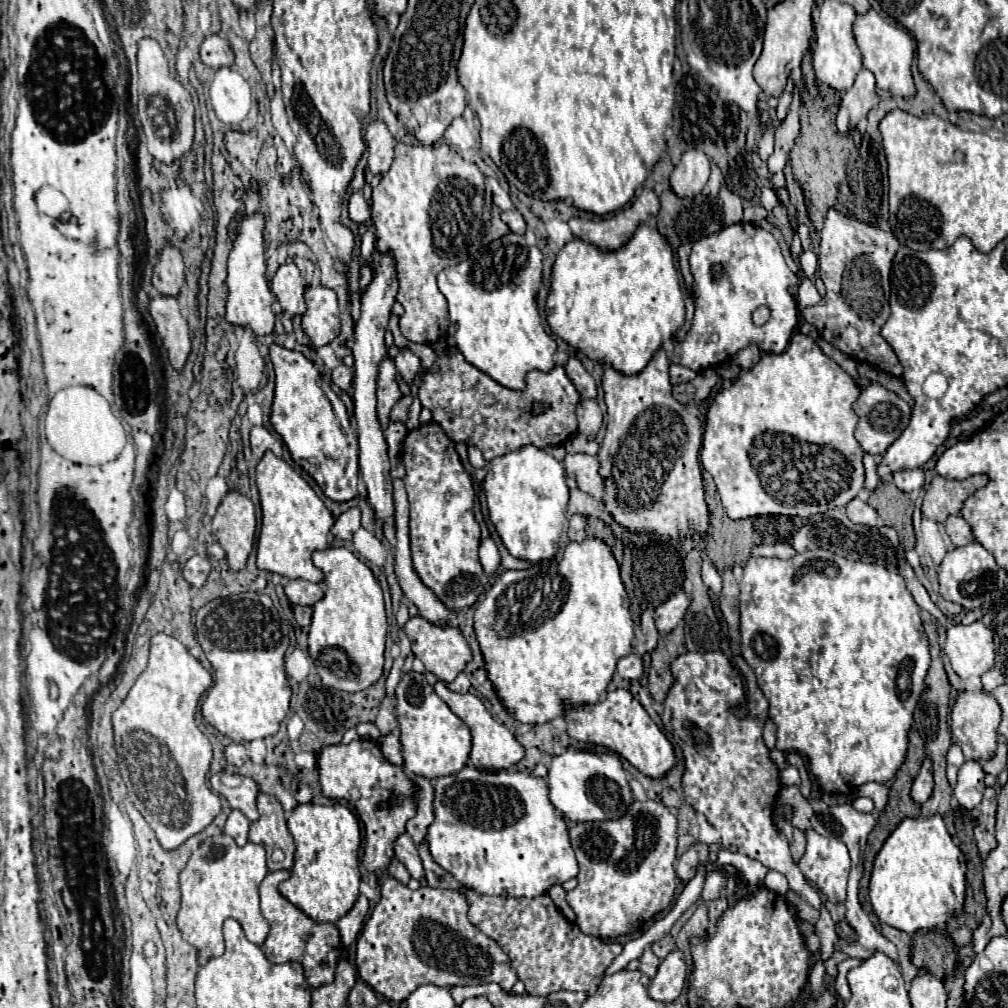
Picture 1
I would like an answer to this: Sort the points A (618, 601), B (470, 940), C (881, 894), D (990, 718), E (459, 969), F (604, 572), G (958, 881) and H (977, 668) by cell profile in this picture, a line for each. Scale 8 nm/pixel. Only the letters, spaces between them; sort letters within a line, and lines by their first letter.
A F
B E
C G
D
H

